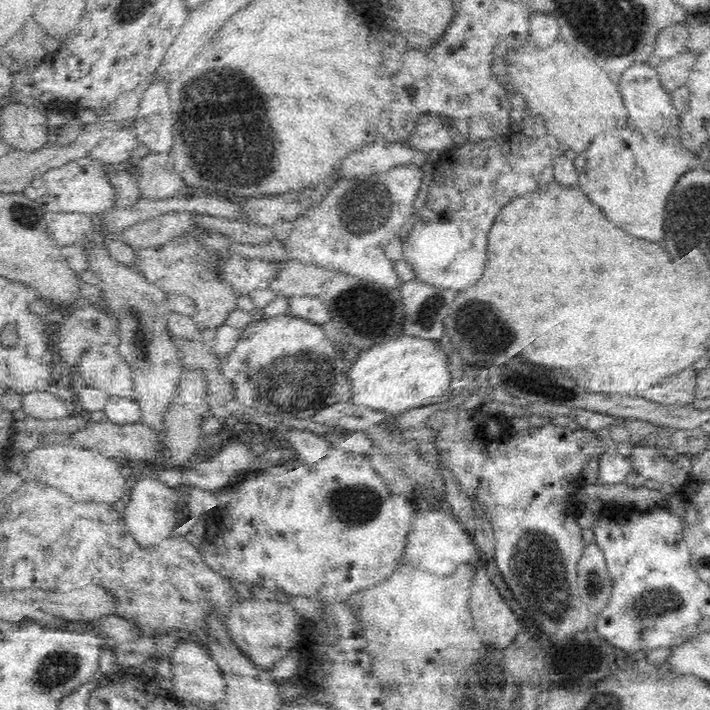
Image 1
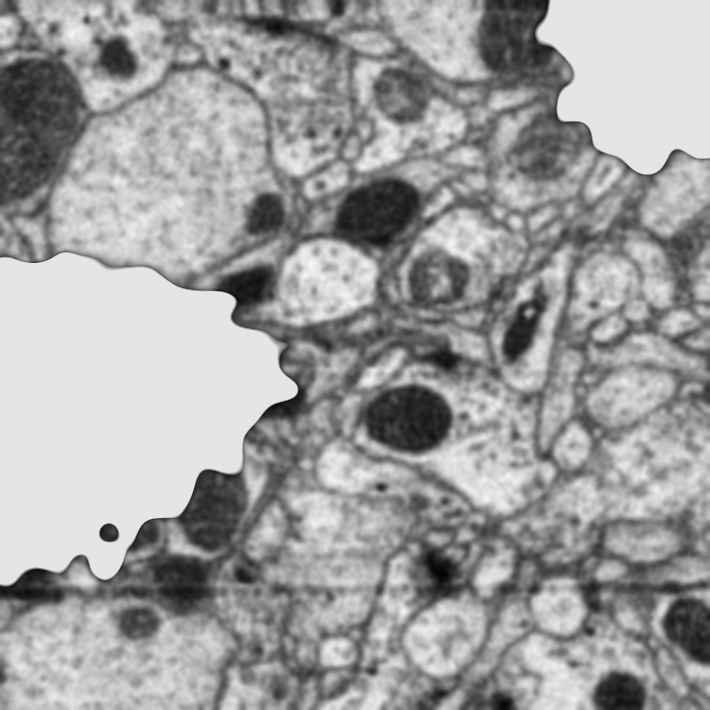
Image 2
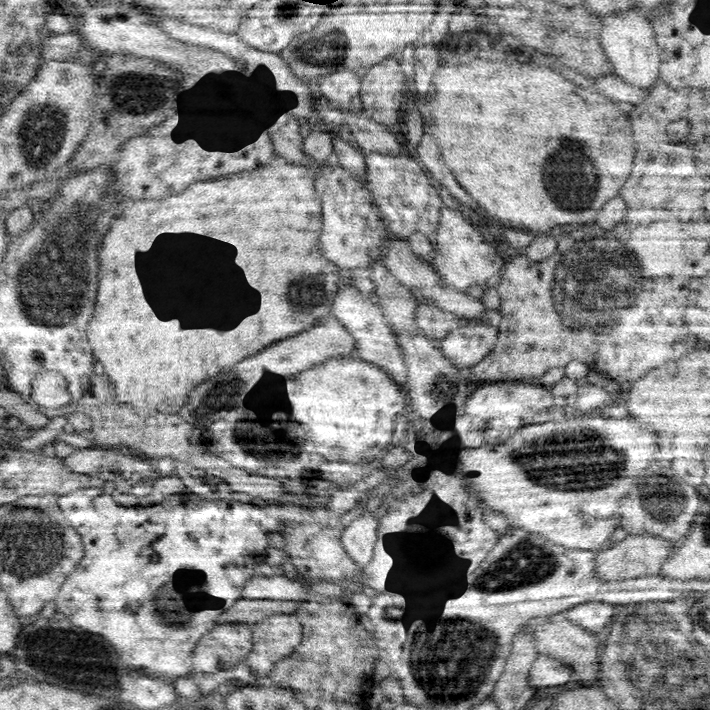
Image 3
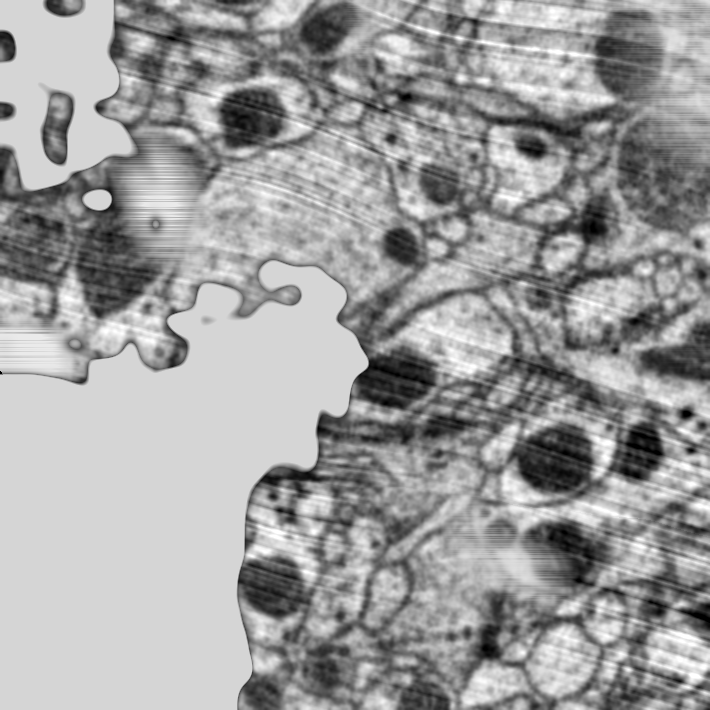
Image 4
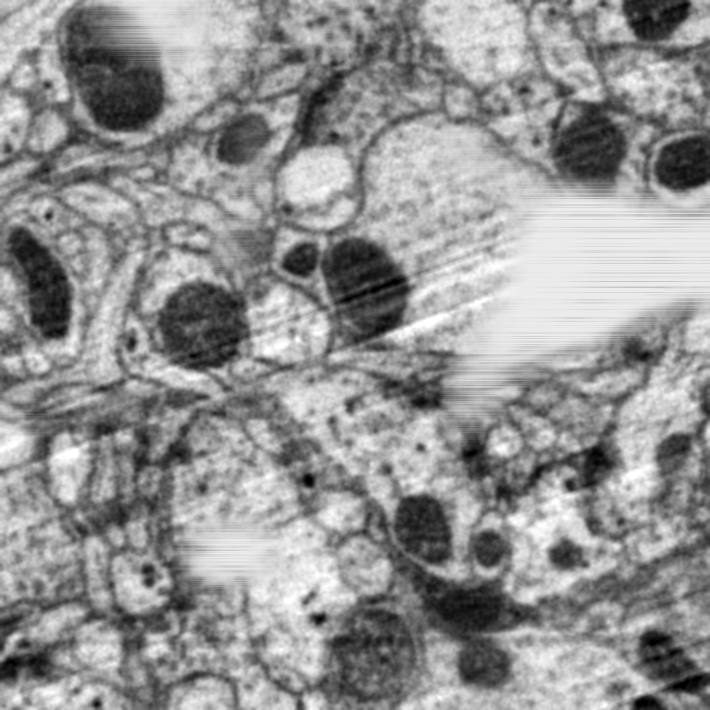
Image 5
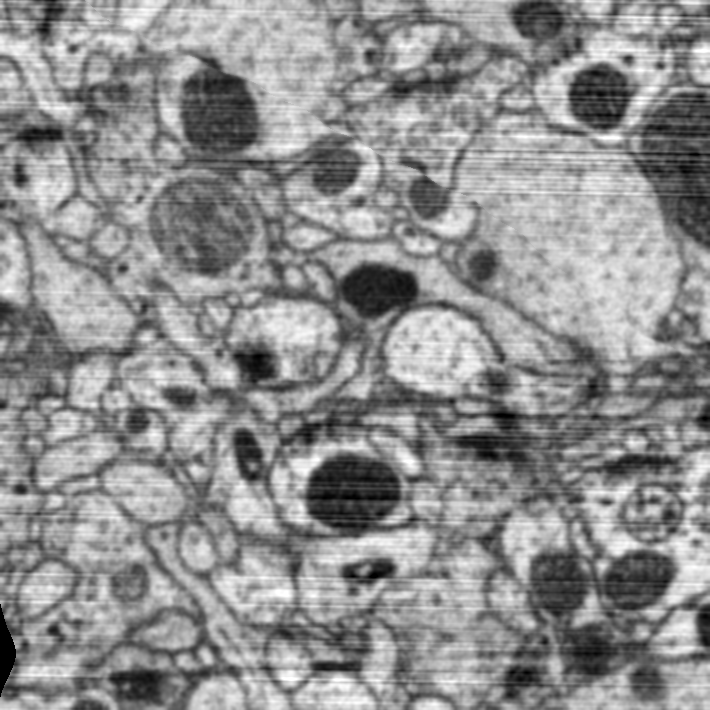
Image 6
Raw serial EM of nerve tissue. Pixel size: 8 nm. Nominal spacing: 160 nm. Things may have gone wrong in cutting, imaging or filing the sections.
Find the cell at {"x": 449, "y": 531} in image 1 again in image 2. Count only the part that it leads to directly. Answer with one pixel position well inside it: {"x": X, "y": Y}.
{"x": 338, "y": 467}

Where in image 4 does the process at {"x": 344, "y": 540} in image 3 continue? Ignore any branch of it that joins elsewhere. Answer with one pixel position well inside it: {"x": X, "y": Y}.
{"x": 496, "y": 452}

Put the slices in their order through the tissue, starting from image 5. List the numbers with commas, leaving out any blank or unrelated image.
5, 1, 2, 6, 4, 3

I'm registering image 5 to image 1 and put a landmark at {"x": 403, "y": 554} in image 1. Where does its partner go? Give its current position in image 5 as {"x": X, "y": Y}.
{"x": 281, "y": 518}

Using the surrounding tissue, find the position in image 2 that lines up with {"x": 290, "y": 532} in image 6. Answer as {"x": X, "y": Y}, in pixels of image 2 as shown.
{"x": 479, "y": 453}

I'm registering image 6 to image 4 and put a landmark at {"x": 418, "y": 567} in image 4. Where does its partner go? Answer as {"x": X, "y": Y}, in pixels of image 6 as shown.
{"x": 479, "y": 583}

